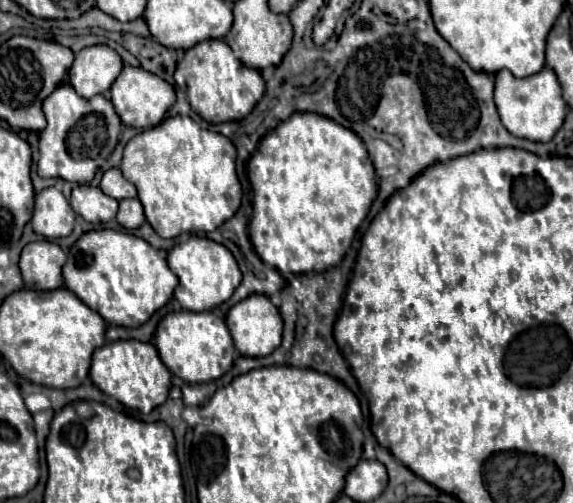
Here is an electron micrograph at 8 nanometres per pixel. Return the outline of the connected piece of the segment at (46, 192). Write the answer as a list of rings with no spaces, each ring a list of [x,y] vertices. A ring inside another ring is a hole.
[[[44,188],[36,194],[34,216],[30,220],[36,234],[46,238],[68,236],[72,232],[74,218],[76,214],[60,188]]]

